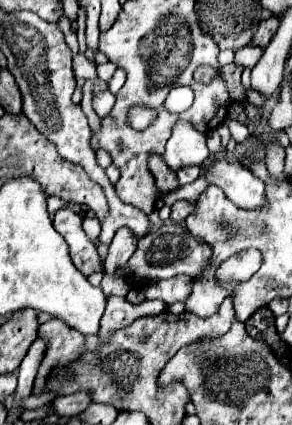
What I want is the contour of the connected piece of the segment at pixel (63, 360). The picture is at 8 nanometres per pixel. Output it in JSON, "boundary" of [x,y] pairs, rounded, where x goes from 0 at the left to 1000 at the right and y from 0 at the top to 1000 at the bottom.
{"boundary":[[[171,751],[144,760],[144,793],[164,802],[164,821],[123,882],[123,901],[110,920],[116,929],[151,915],[158,892],[178,878],[178,868],[226,864],[253,849],[274,849],[288,831],[288,788],[233,769],[212,751]]]}

